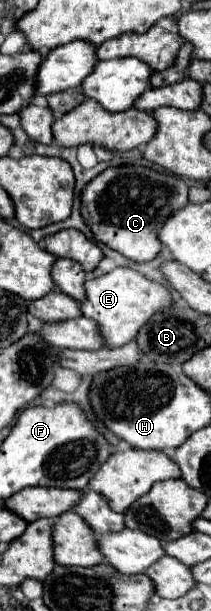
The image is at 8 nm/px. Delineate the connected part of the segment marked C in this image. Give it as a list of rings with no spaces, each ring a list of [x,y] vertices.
[[[109,167],[83,187],[81,215],[99,243],[131,261],[145,263],[155,259],[161,251],[161,243],[155,235],[171,211],[187,205],[187,189],[185,181],[149,167]]]

